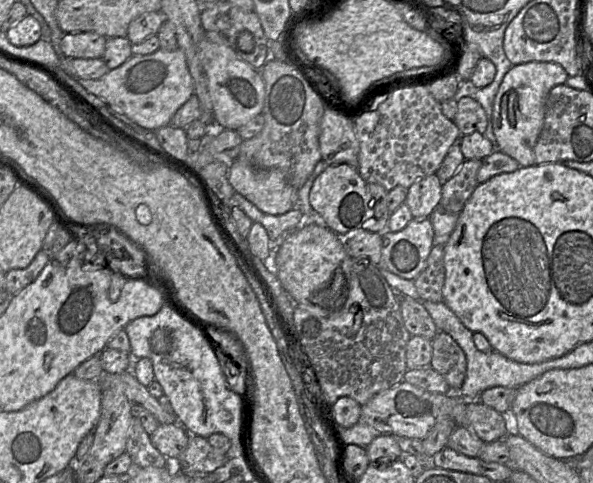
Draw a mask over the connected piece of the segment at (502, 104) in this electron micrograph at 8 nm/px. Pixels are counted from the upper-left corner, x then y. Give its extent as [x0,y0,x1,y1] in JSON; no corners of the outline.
[492,62,567,167]

